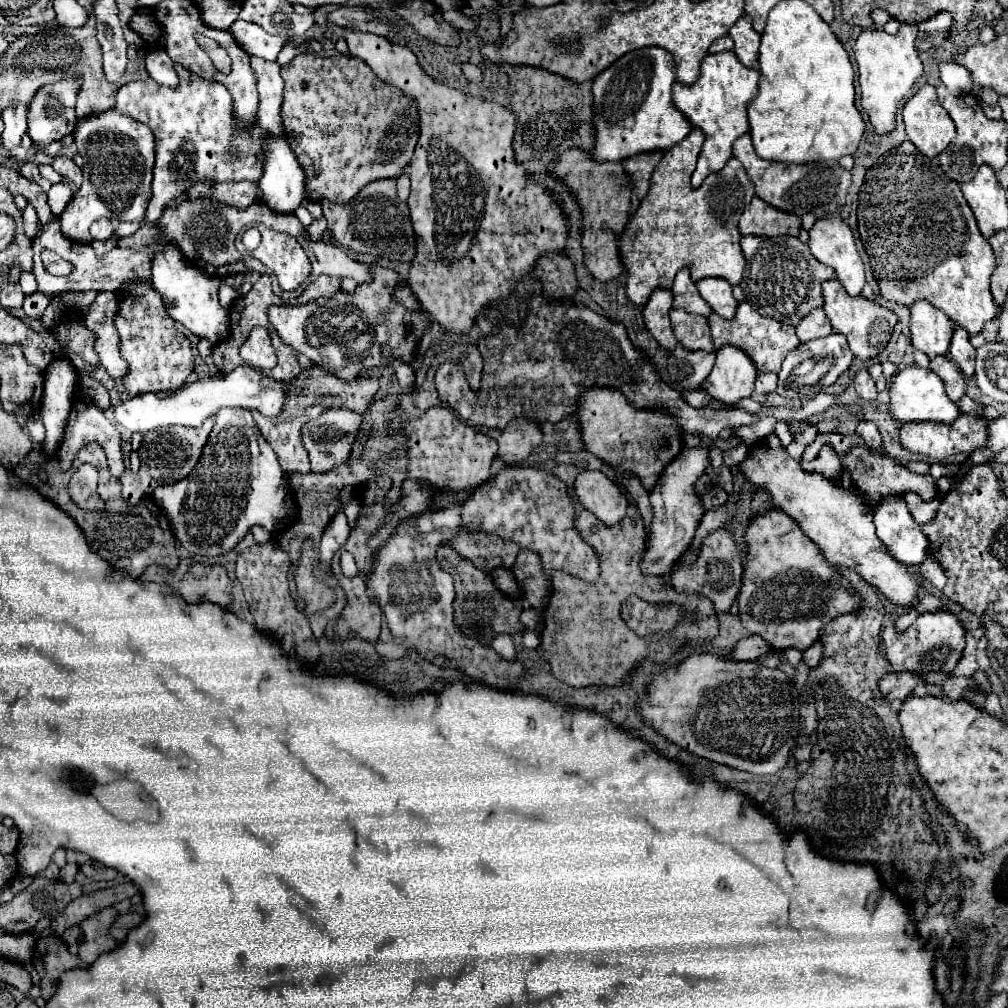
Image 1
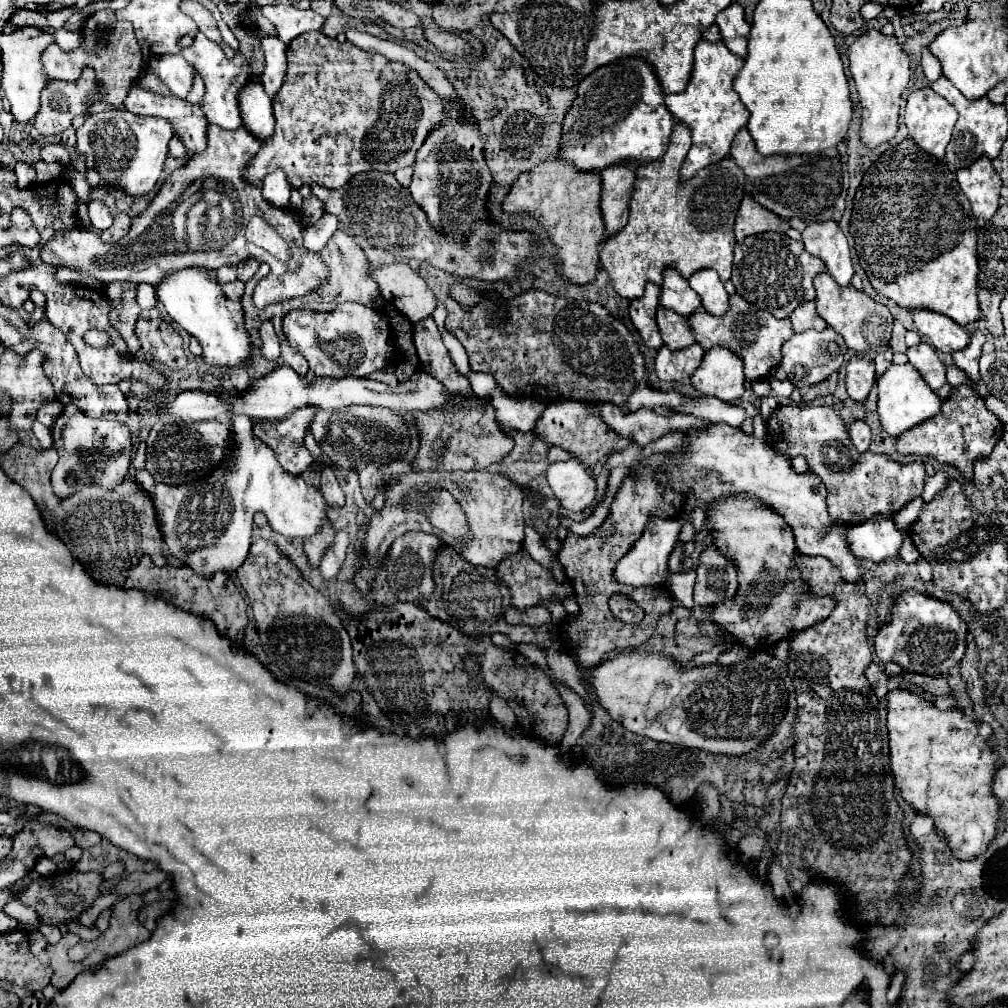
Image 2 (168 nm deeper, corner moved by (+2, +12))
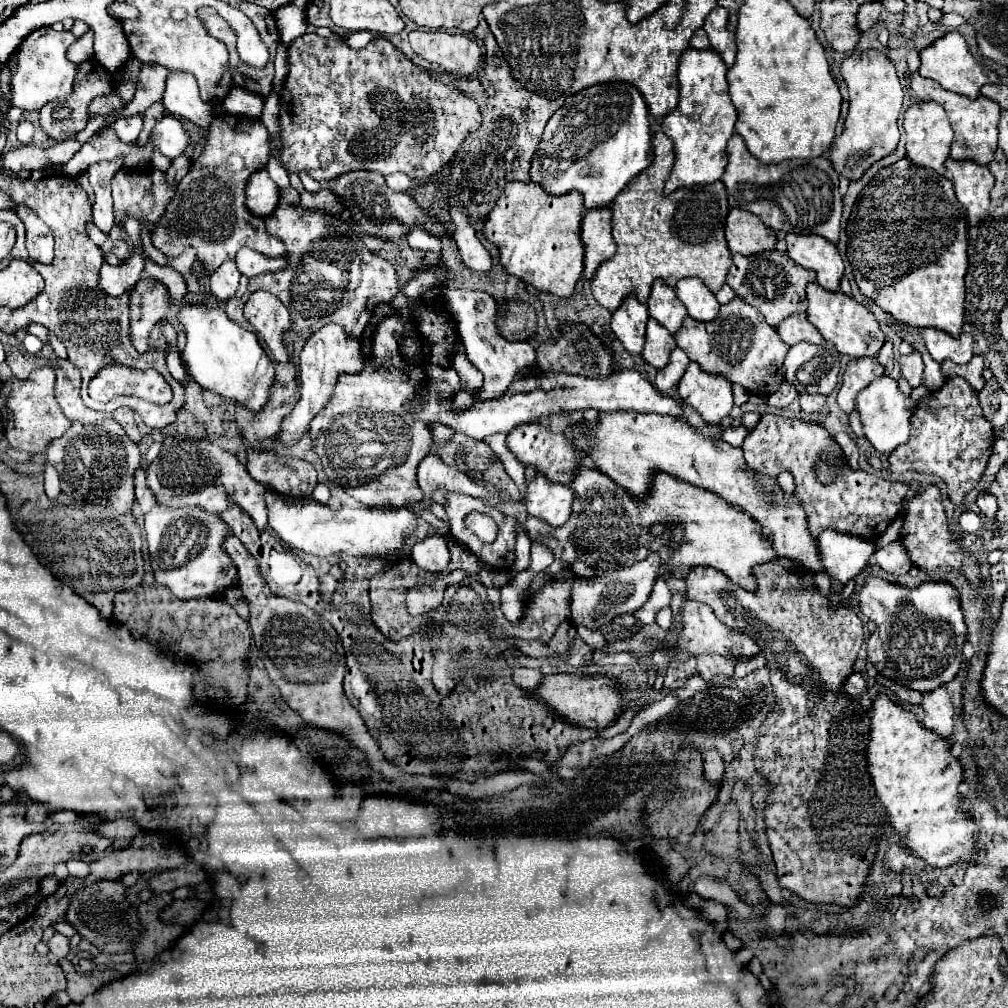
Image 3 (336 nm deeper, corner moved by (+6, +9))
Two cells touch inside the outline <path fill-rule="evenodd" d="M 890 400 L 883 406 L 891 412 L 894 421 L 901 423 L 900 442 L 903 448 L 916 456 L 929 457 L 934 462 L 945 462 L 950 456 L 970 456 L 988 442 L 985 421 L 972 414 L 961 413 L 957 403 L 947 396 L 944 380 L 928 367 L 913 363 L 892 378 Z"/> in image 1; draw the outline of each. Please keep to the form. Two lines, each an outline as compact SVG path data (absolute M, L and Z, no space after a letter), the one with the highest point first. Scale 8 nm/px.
M913 363L900 369L892 379L891 401L882 409L891 412L894 421L901 425L926 421L951 425L962 414L957 403L952 402L951 397L947 396L944 380L941 380L940 376L932 372L930 368Z
M962 413L954 423L911 422L899 428L900 442L903 448L916 456L929 457L934 462L945 462L950 456L964 454L970 456L988 442L988 429L985 421L978 416Z

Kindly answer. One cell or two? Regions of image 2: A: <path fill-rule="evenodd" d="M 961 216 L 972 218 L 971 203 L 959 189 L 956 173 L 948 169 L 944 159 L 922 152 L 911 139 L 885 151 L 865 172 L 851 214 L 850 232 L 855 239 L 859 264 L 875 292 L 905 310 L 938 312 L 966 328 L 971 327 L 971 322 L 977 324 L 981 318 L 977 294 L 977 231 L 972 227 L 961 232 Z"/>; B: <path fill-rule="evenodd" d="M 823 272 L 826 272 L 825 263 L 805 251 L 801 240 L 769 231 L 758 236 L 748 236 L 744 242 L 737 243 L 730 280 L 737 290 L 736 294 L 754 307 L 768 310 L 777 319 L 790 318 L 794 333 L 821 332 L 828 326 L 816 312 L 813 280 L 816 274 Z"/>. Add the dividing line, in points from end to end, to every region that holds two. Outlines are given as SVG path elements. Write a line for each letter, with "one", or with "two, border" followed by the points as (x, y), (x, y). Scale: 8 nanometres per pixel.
A: one
B: two, border (814, 301), (812, 299), (804, 301), (790, 314), (790, 317)

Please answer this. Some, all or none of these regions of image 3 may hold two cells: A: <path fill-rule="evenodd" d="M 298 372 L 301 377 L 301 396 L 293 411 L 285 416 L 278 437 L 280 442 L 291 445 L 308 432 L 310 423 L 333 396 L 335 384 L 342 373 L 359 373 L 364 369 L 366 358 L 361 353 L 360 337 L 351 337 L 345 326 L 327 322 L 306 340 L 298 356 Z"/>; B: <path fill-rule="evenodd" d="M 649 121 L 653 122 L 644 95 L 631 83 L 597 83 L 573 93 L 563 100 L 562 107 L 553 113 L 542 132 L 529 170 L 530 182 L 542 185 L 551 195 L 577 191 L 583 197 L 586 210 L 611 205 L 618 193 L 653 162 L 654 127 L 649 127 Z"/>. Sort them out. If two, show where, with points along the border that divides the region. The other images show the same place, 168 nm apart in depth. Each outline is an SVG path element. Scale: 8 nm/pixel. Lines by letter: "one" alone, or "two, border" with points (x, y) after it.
A: one
B: one

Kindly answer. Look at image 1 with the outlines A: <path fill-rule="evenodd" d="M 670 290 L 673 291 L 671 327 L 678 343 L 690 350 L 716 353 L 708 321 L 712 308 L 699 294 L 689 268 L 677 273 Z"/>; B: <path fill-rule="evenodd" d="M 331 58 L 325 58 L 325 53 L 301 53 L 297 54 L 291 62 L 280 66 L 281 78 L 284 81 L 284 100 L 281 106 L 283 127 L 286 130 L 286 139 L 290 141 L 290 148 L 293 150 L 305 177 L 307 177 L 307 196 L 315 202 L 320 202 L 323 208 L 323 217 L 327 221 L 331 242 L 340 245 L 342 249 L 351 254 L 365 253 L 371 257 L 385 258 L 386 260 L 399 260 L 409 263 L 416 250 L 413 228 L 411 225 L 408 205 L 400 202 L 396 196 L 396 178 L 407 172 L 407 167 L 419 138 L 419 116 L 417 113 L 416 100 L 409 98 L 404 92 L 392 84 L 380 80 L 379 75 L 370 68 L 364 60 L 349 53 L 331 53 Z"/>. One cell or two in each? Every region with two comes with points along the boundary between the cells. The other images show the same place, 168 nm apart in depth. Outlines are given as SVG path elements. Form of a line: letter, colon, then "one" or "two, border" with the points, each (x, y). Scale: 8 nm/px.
A: two, border (672, 308), (680, 308), (689, 313), (707, 317)
B: two, border (395, 178), (389, 176), (370, 181), (347, 203), (337, 203), (329, 199), (320, 202)

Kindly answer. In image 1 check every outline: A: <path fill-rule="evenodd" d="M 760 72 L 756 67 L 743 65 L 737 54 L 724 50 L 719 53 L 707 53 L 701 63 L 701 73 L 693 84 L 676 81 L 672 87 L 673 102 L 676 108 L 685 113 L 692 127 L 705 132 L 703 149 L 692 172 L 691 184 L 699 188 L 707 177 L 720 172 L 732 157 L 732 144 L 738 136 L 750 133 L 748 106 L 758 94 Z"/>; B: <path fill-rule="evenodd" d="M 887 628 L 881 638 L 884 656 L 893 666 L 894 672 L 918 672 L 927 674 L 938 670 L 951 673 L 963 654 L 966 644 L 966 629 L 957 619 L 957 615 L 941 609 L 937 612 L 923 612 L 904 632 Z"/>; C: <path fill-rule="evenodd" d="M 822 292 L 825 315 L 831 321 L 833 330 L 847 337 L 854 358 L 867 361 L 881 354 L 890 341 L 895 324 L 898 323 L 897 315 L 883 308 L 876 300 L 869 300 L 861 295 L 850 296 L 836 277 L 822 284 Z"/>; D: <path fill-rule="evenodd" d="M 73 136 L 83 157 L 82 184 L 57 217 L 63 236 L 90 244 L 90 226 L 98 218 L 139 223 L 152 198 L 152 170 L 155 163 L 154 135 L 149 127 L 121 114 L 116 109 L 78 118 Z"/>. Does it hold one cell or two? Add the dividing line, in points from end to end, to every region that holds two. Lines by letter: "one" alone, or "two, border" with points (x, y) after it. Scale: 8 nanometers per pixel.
A: one
B: one
C: one
D: one

